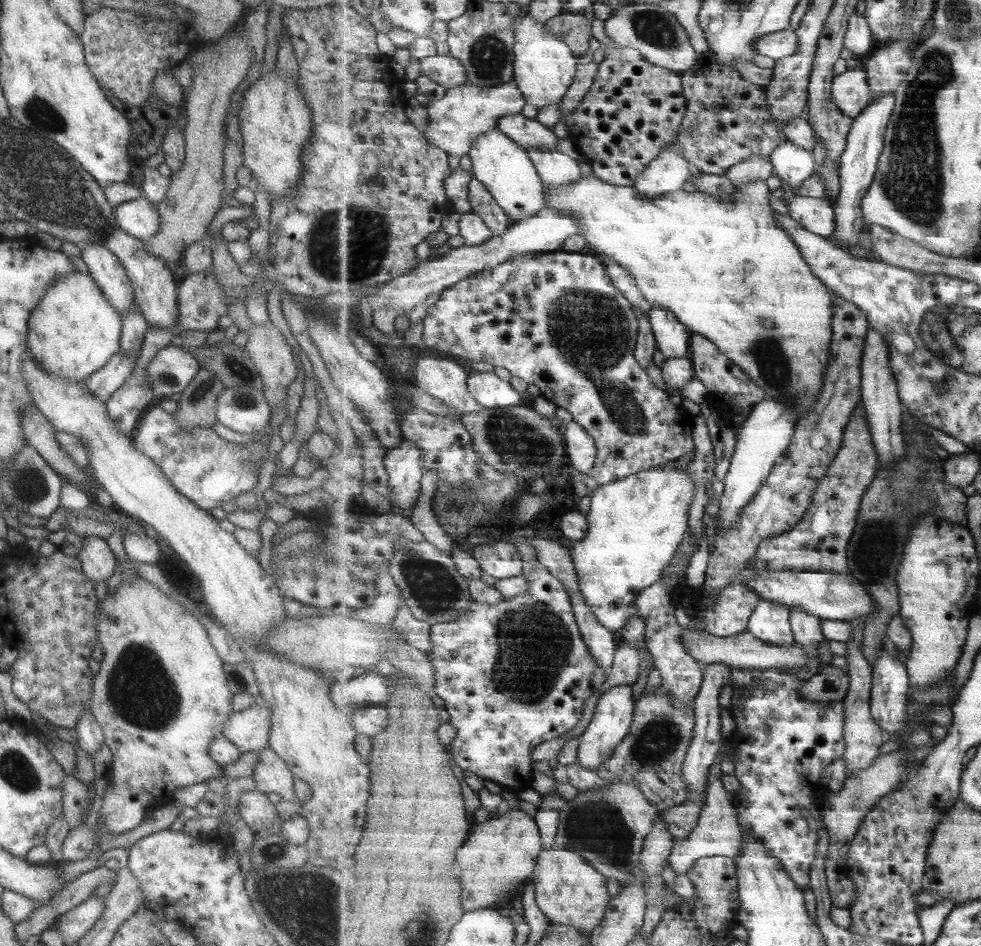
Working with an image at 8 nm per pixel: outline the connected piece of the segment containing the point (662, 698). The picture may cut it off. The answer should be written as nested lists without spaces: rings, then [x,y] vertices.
[[[663,684],[654,690],[644,689],[636,700],[630,732],[606,760],[604,773],[639,787],[659,813],[685,802],[690,790],[683,778],[683,769],[693,743],[695,725],[694,704],[676,707],[670,690]]]

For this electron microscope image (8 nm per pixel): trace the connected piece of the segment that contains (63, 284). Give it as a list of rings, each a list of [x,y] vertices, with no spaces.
[[[73,270],[69,274],[58,276],[51,286],[46,288],[43,298],[31,310],[27,319],[26,348],[32,361],[50,376],[58,376],[77,382],[86,379],[92,372],[99,370],[109,358],[120,350],[120,332],[122,318],[108,303],[99,287],[87,273]]]

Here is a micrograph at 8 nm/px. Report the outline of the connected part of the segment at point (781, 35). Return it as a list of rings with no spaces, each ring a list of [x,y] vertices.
[[[793,29],[766,34],[755,41],[756,54],[767,56],[774,62],[795,55],[799,49],[798,34]]]

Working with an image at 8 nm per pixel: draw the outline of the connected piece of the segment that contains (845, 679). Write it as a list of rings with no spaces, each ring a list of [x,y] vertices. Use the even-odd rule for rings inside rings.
[[[827,662],[819,673],[806,679],[799,692],[807,701],[830,705],[835,701],[845,700],[849,689],[849,673],[843,673],[843,670]]]

